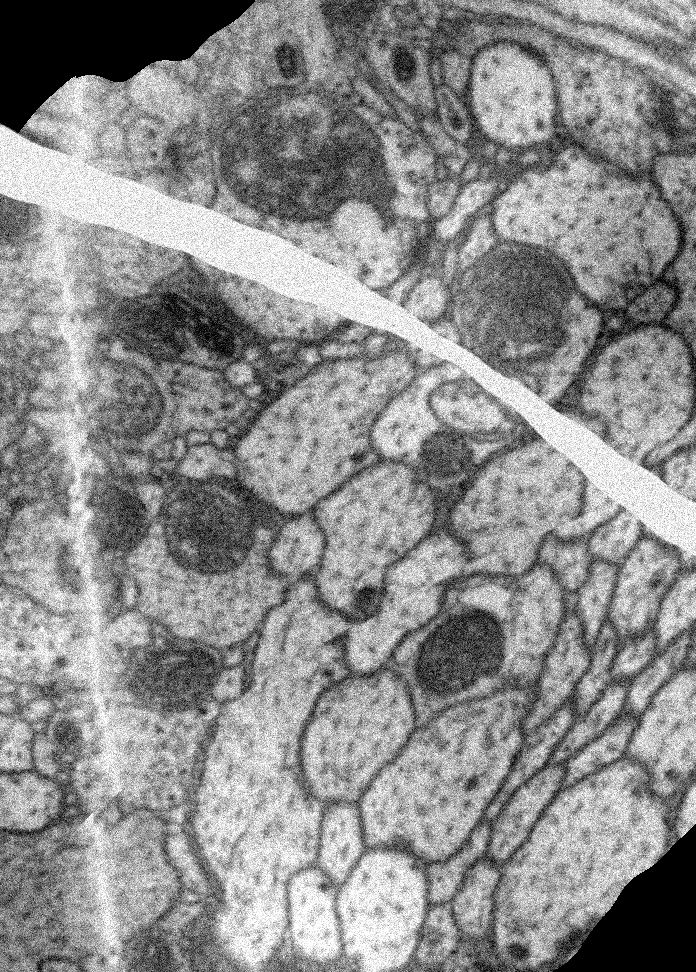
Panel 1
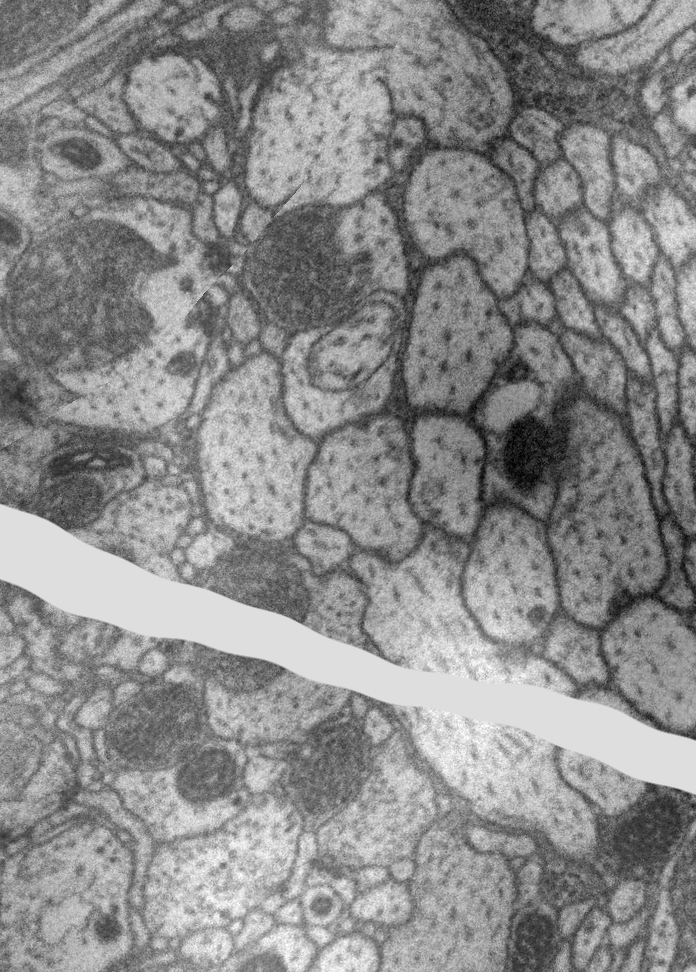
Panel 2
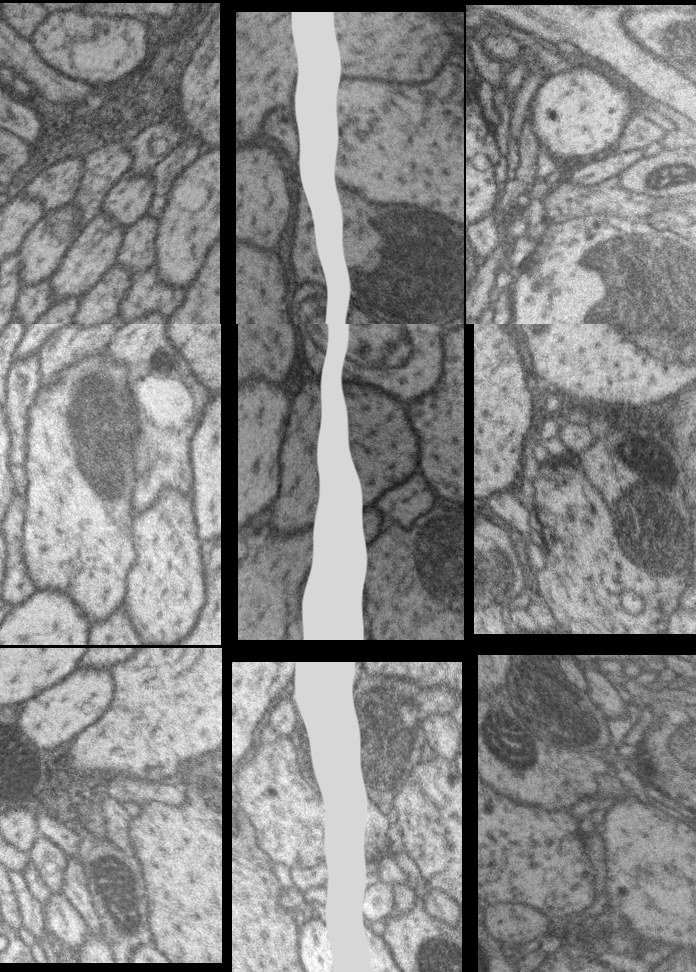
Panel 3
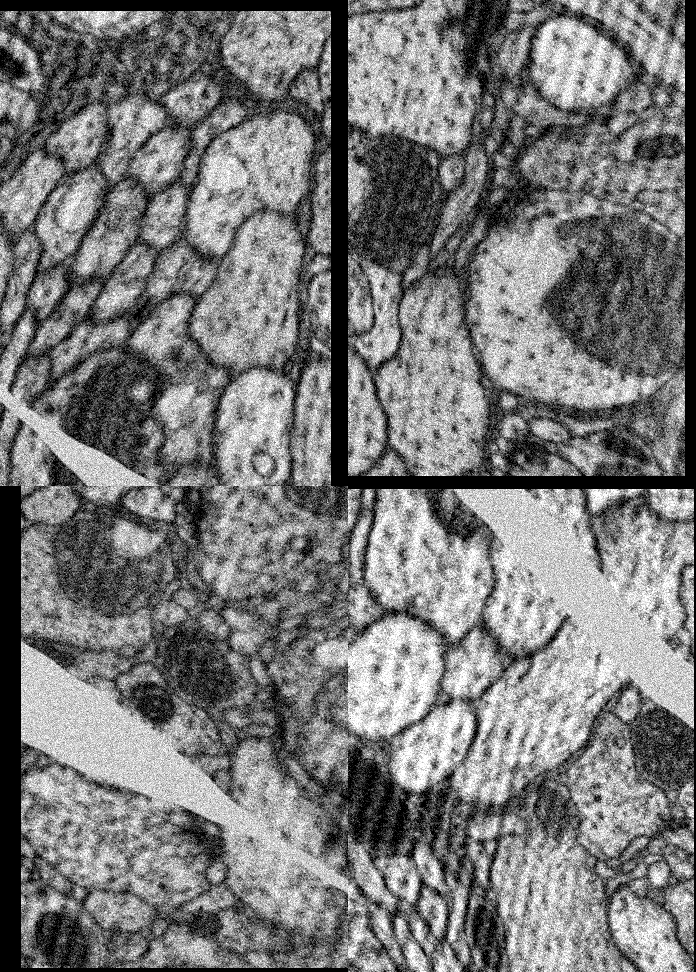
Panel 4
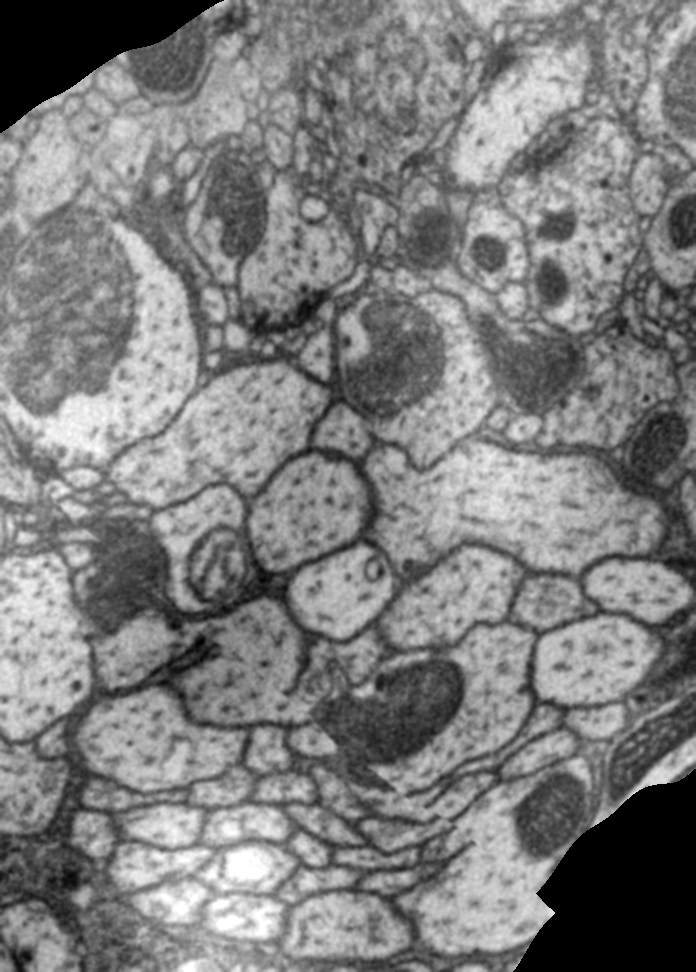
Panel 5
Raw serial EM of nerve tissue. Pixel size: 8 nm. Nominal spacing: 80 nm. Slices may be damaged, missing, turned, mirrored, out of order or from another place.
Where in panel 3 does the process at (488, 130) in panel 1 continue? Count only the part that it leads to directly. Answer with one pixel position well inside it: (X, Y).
(577, 114)

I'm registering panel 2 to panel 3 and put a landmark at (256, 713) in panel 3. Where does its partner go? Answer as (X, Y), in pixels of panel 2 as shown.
(407, 711)

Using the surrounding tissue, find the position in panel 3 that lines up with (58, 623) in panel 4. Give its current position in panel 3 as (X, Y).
(412, 618)

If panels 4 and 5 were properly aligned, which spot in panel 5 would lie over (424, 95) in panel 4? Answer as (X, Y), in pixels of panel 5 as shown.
(38, 613)

